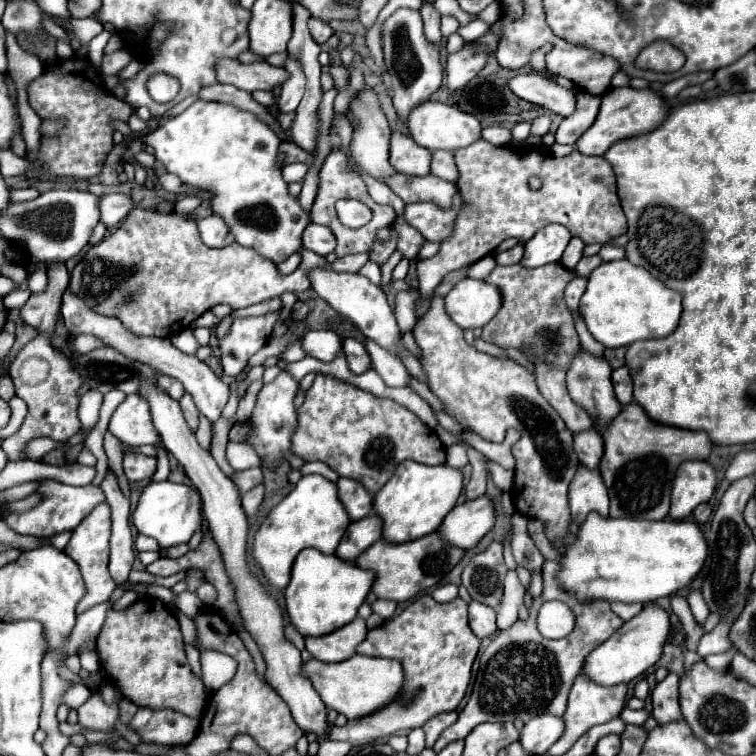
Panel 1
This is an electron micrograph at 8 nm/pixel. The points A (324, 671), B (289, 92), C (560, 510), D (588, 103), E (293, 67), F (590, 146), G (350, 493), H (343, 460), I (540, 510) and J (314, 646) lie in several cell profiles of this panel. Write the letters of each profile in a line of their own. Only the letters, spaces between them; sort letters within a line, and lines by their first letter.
A
B E
C I
D
F
G
H
J

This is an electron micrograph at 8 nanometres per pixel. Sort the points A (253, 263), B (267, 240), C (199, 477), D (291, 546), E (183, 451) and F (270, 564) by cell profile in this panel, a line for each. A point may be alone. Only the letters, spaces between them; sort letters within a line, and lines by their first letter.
A
B
C E
D F

